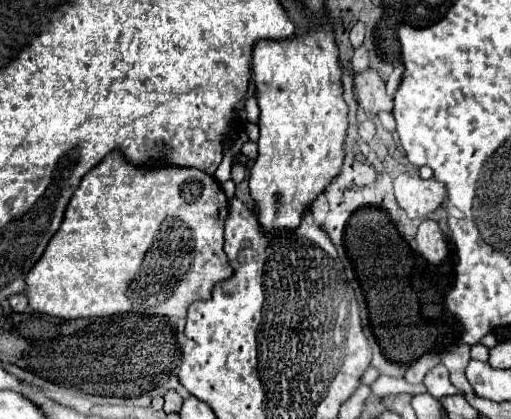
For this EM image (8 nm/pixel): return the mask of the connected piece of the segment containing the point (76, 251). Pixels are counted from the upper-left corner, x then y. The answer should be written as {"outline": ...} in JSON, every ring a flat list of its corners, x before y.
{"outline":[[113,151,81,179,59,231,27,273,25,295,29,297,29,309,61,319,109,317,123,311,185,317,193,301,207,301,213,285,233,273,223,251,227,215,229,201,215,177,199,169,181,167,139,169,129,165,121,151]]}

